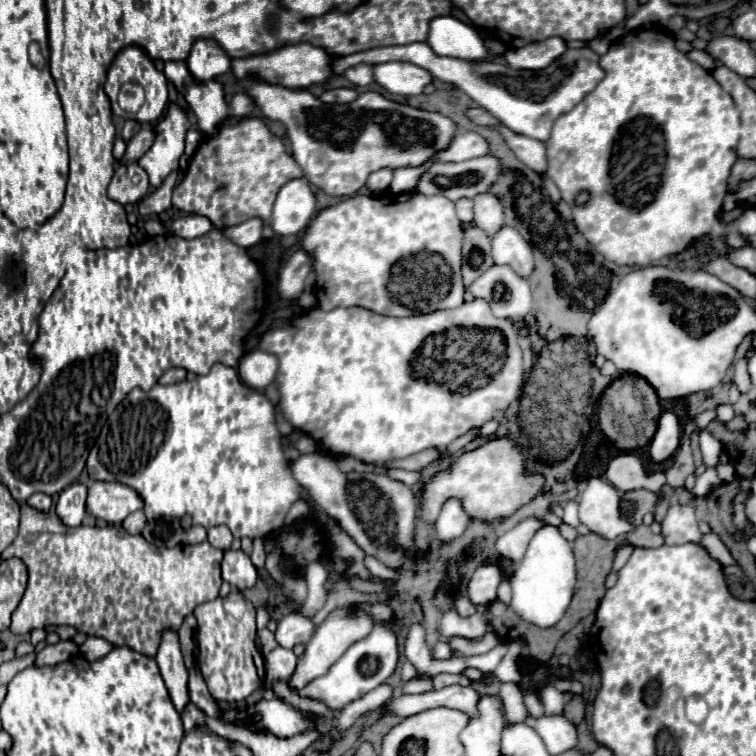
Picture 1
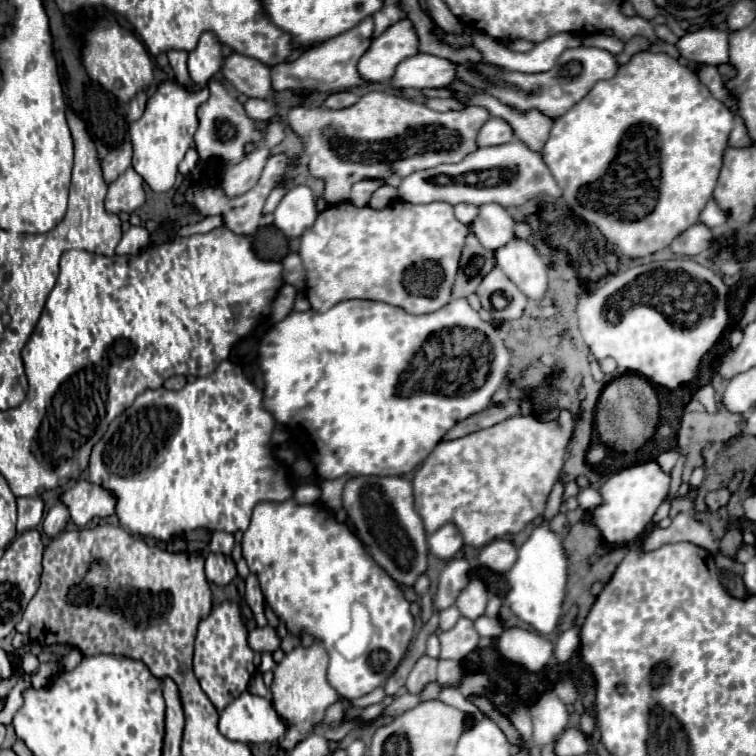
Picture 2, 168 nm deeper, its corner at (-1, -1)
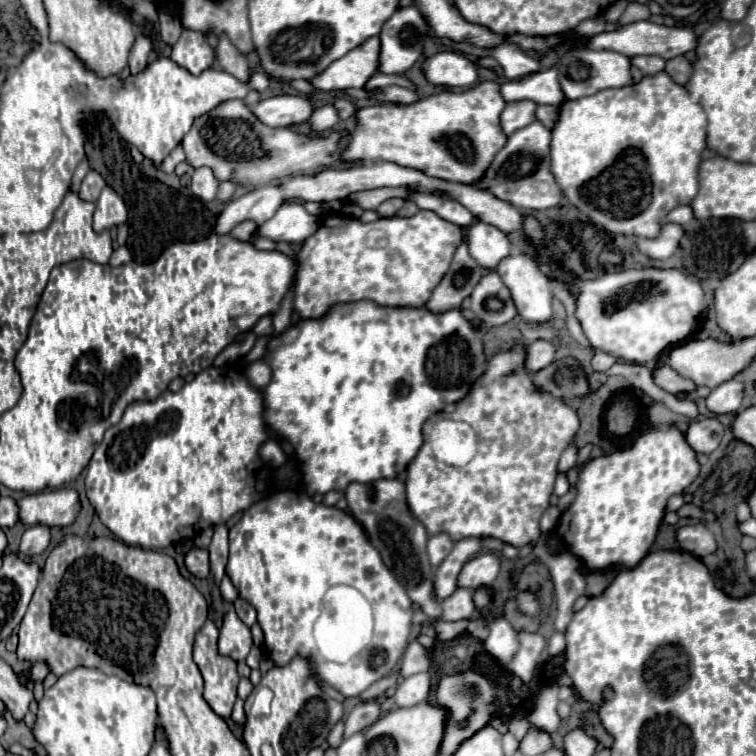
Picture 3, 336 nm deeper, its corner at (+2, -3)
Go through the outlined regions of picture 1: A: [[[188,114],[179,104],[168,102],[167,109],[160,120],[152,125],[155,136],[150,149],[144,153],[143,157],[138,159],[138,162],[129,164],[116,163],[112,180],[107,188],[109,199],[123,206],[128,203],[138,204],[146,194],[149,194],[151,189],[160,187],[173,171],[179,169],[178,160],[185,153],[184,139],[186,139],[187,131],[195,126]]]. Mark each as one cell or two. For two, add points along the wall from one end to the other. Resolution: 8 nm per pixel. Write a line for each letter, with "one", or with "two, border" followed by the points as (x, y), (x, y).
A: two, border (137, 162), (146, 173), (151, 188)

